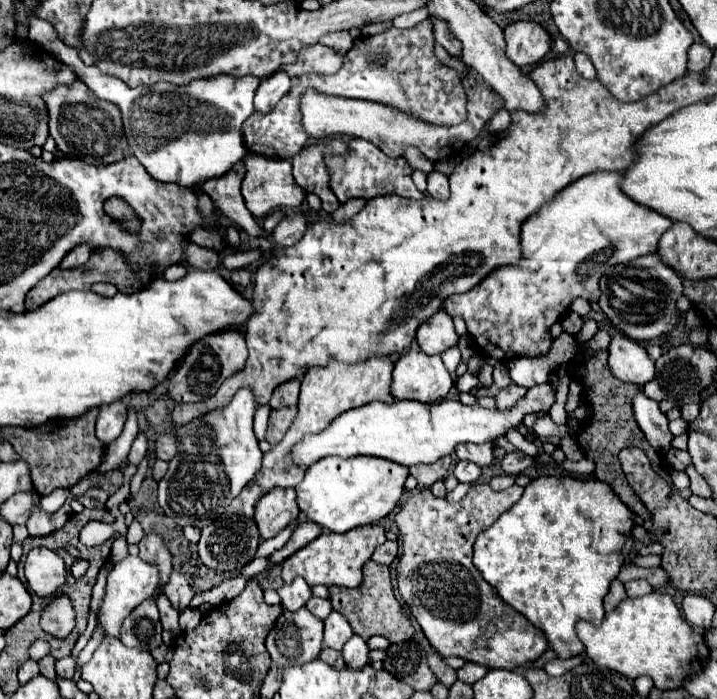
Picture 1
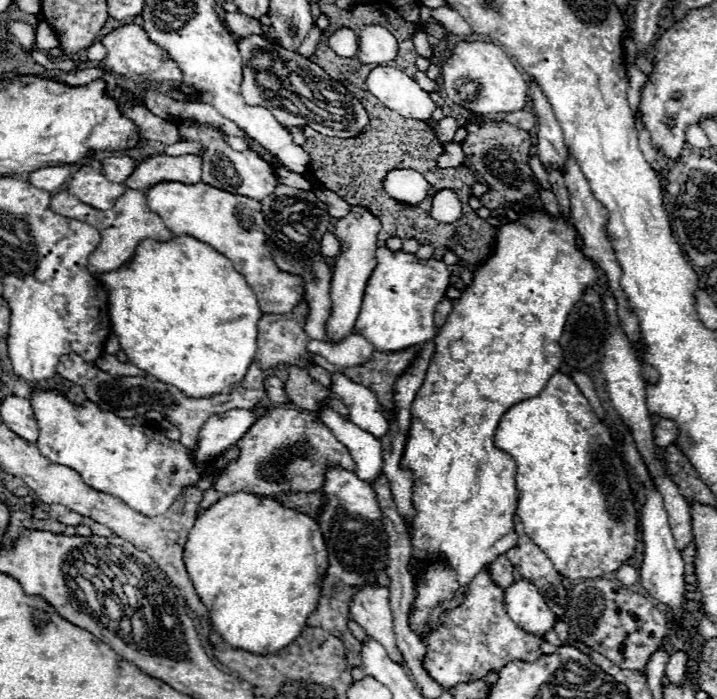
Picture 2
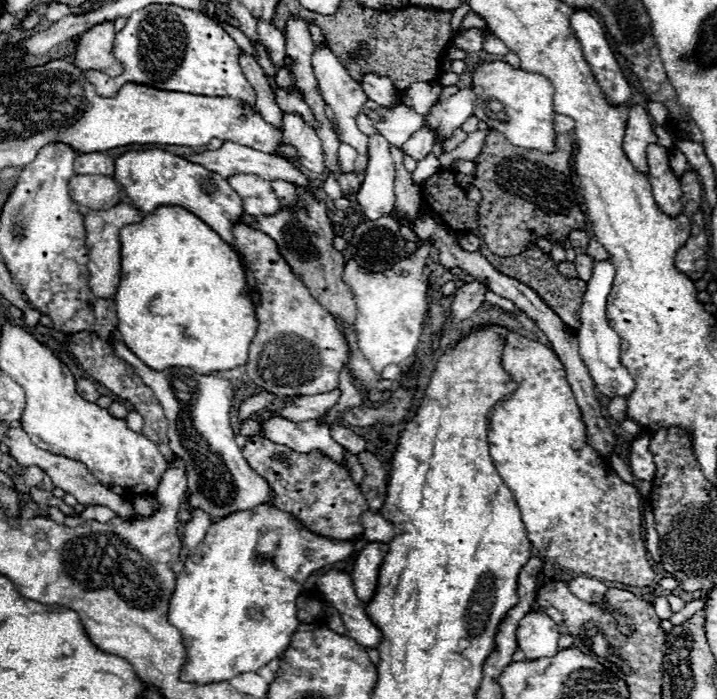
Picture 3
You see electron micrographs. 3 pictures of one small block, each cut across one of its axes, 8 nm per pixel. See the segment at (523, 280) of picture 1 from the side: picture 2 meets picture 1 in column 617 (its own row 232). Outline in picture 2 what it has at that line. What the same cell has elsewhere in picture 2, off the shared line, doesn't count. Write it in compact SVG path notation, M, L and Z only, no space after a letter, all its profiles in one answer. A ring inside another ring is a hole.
M178 182L154 186L154 190L146 190L146 200L174 236L188 234L204 244L210 244L214 250L226 256L254 290L258 306L264 314L286 314L298 306L304 296L302 276L278 270L274 264L270 252L266 250L266 234L258 222L264 220L258 200L226 194L202 182L194 186L182 186Z

